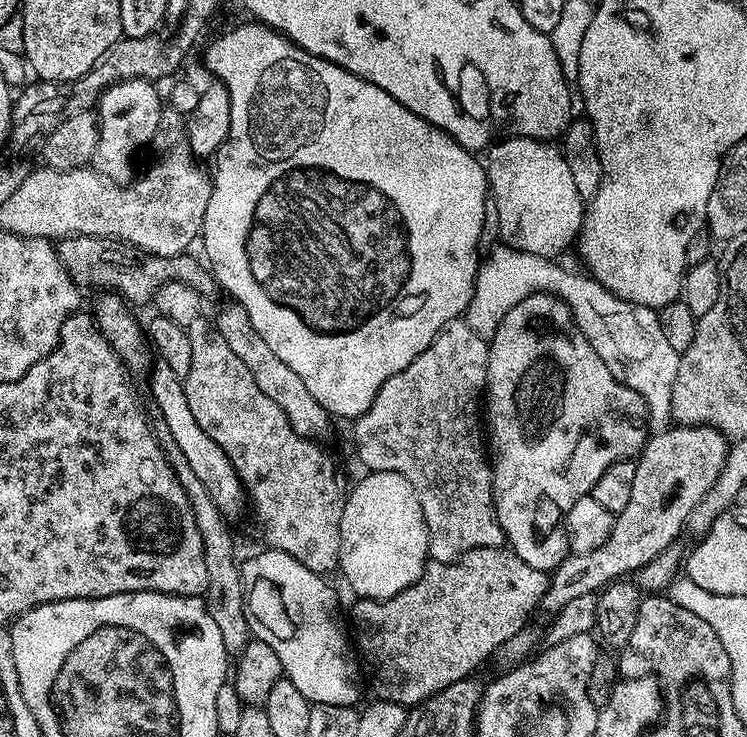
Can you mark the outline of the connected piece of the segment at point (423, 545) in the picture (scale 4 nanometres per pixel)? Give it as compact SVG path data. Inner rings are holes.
M368 472L344 497L338 572L366 600L390 600L406 590L428 563L428 527L414 486L397 472Z

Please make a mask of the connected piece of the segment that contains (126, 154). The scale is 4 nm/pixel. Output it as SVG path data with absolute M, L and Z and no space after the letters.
M123 80L105 88L98 105L98 150L94 150L91 167L98 174L110 178L118 185L131 184L137 175L136 155L151 145L158 114L162 107L162 92L151 80Z

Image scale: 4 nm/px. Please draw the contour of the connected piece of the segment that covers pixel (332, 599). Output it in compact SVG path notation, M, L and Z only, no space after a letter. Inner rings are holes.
M265 547L264 552L260 552L257 556L252 556L248 561L243 561L242 575L244 577L244 611L248 617L250 632L255 639L265 640L274 650L274 654L278 654L278 662L282 662L284 667L284 676L290 682L294 682L294 686L298 686L298 691L308 699L308 703L319 704L324 703L326 706L346 706L347 708L359 705L360 700L360 672L362 676L362 668L358 663L357 657L348 653L348 644L350 648L350 636L344 633L344 624L340 621L340 612L336 609L336 592L327 584L325 577L318 572L311 572L306 566L302 566L302 562L298 562L298 558L290 558L290 554L286 554L277 548Z

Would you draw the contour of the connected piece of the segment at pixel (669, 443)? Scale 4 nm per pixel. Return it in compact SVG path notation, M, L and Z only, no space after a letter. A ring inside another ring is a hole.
M682 424L668 426L660 433L649 435L648 443L640 452L636 460L634 470L634 487L630 493L630 502L626 510L615 513L612 521L612 533L598 550L581 556L569 554L563 562L551 573L548 581L548 589L542 601L543 611L555 614L559 608L566 606L566 602L574 602L574 598L582 598L591 592L599 593L609 584L621 579L631 577L640 569L646 567L654 558L662 554L668 547L675 545L680 539L680 531L683 533L688 526L691 512L700 502L703 496L715 486L717 478L727 462L730 441L716 428L705 424Z

